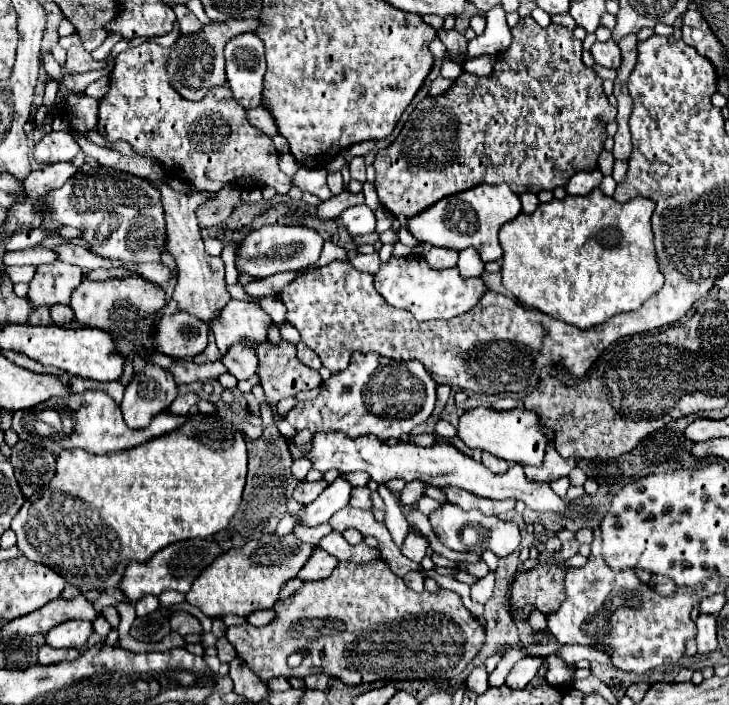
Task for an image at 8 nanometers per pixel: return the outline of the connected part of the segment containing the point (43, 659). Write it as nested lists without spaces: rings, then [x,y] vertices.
[[[43,644],[39,648],[39,662],[41,664],[55,664],[55,662],[71,662],[79,656],[79,650],[57,650],[57,648],[51,648],[47,644]]]

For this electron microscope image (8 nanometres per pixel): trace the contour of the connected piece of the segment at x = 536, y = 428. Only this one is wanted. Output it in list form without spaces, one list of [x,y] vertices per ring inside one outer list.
[[[475,408],[467,410],[459,418],[457,436],[469,446],[469,448],[481,448],[491,452],[493,456],[499,456],[511,464],[529,464],[529,466],[541,466],[545,458],[545,448],[549,446],[549,438],[543,432],[541,418],[535,412],[527,412],[527,408],[513,408],[505,412],[497,412],[493,408]]]

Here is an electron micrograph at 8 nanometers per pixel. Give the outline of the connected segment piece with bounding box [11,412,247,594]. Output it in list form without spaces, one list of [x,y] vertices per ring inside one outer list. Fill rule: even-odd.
[[[191,412],[181,428],[125,452],[103,456],[89,454],[81,448],[61,452],[55,478],[49,482],[49,492],[27,498],[13,518],[11,530],[15,530],[17,546],[27,558],[49,566],[83,594],[91,590],[103,592],[119,586],[127,564],[143,564],[173,542],[207,538],[227,528],[241,506],[245,476],[247,446],[243,432],[235,430],[219,414]]]

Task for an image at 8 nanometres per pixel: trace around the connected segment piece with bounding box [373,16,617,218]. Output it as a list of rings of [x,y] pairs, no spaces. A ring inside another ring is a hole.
[[[531,16],[521,18],[519,24],[511,28],[511,34],[513,42],[505,52],[497,54],[491,76],[461,74],[441,96],[421,100],[395,142],[375,154],[375,188],[381,204],[393,216],[415,216],[437,200],[483,182],[505,182],[515,194],[539,194],[541,190],[565,186],[577,172],[597,168],[597,158],[607,138],[605,126],[615,120],[617,108],[607,102],[601,86],[603,80],[593,68],[581,62],[581,40],[577,40],[571,30],[557,24],[541,28]]]

